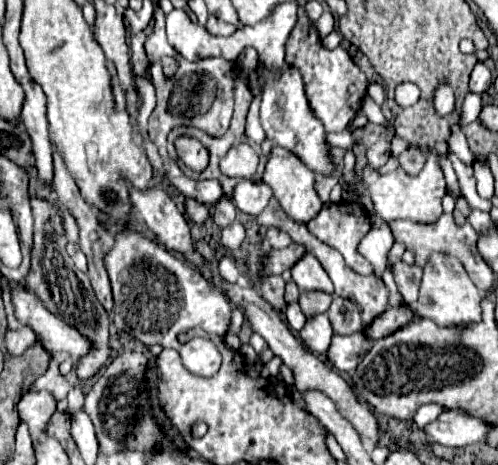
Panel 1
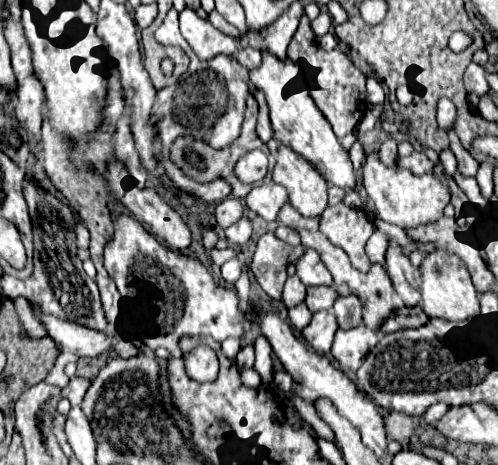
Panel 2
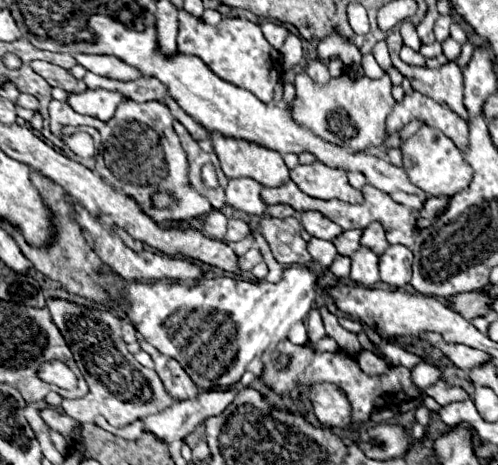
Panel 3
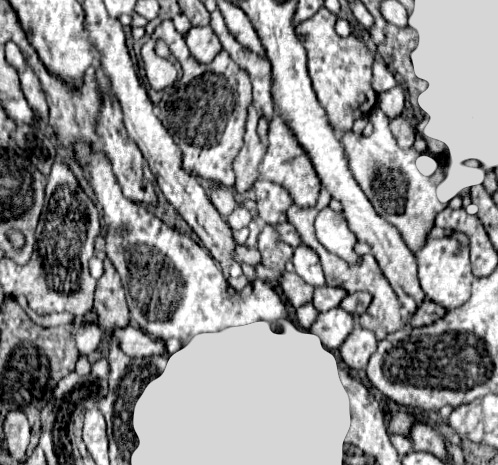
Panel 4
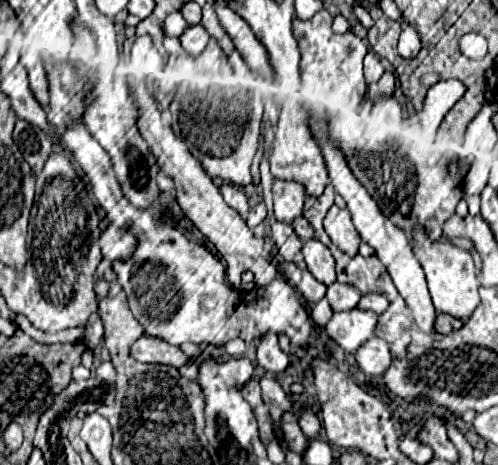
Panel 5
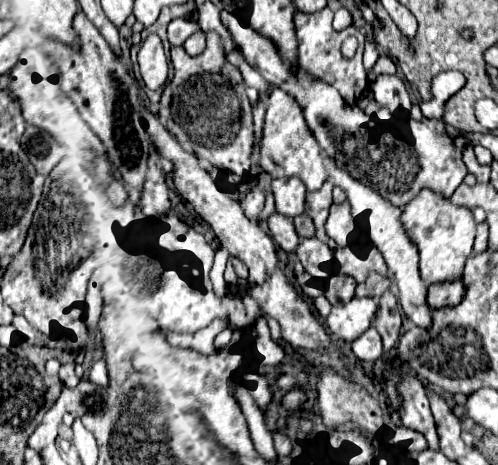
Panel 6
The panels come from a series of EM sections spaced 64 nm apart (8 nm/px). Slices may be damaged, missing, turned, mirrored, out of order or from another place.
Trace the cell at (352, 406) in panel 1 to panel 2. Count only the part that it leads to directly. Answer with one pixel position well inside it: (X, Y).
(315, 377)

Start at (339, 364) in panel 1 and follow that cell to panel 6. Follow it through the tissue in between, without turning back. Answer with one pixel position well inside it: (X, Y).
(368, 347)

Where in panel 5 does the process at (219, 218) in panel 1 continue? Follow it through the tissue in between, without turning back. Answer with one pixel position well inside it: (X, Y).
(238, 200)

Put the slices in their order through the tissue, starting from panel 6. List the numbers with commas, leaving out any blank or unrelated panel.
6, 5, 4, 3, 2, 1

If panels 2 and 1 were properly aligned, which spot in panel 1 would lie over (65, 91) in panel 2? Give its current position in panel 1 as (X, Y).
(66, 94)

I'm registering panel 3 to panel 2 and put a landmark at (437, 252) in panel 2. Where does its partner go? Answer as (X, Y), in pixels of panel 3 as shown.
(410, 143)

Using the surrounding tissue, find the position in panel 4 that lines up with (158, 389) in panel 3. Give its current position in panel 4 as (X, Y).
(89, 296)

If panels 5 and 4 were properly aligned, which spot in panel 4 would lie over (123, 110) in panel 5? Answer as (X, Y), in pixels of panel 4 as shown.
(117, 110)

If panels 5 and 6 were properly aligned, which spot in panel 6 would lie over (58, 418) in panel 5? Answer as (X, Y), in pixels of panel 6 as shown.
(47, 423)

